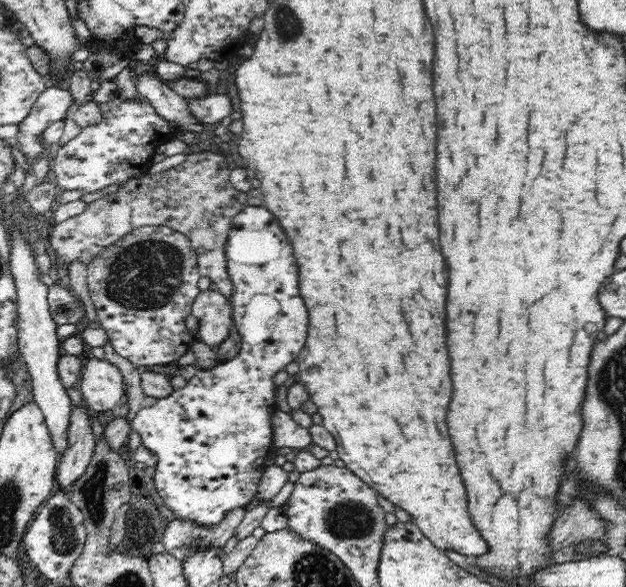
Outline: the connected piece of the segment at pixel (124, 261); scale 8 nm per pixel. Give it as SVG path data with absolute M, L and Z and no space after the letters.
M143 226L106 247L87 264L88 290L96 308L98 325L106 330L116 353L137 369L166 366L184 356L195 343L185 320L192 315L192 305L201 293L198 289L201 274L196 258L188 237L166 226Z

